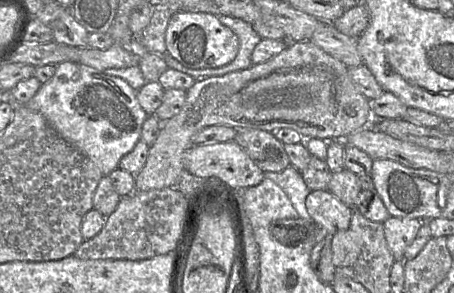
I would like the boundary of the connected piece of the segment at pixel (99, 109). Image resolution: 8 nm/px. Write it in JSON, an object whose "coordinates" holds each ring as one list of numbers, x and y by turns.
{"coordinates":[[73,61,56,66,53,77,26,104,40,112,57,133,71,146,92,160,104,176,118,168,123,156,141,139,142,126,149,116,141,107,135,91,125,80]]}

